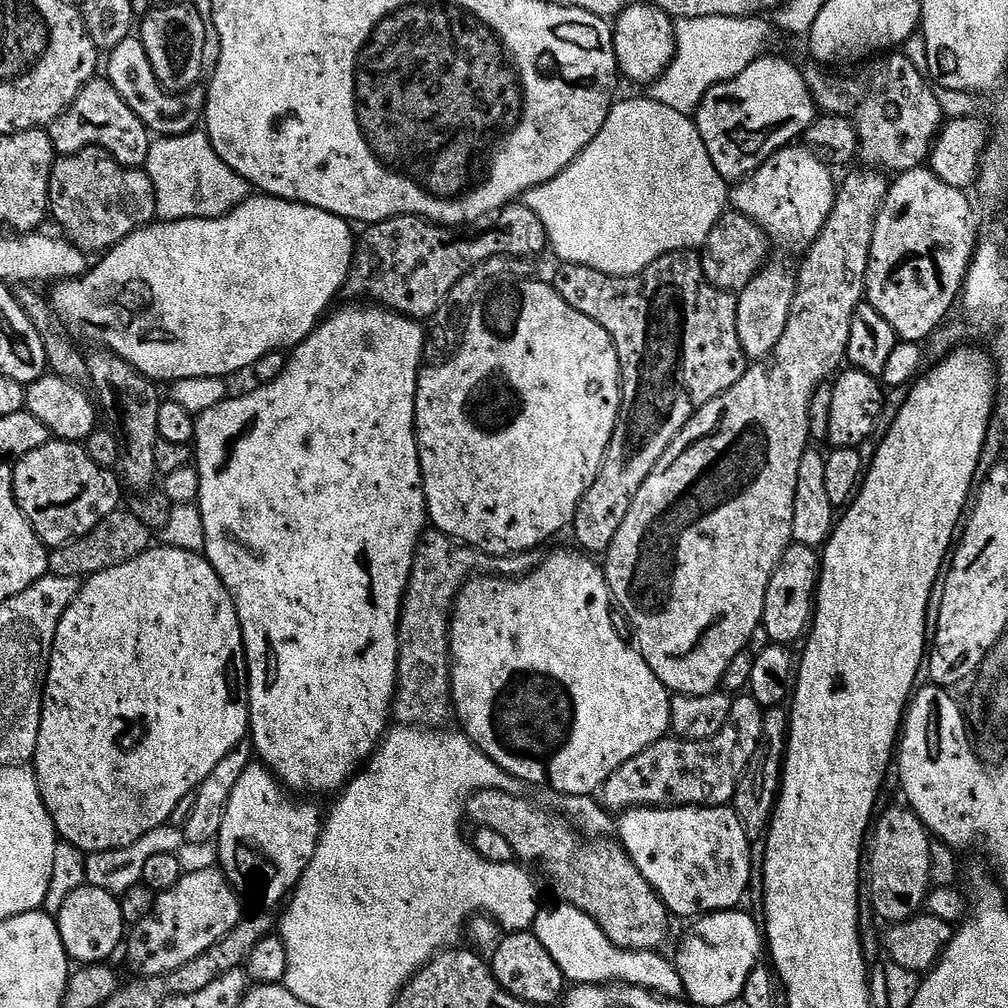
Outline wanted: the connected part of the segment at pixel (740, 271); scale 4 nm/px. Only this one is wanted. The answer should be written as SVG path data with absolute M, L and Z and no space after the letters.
M725 211L724 216L718 218L714 230L710 230L710 238L706 238L702 249L704 277L723 292L739 294L765 267L768 248L770 241L756 223L741 212Z

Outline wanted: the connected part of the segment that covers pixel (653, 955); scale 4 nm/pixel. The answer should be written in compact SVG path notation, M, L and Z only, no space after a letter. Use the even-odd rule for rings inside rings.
M558 904L556 908L544 908L538 913L532 927L535 936L546 947L554 962L558 963L565 979L572 984L619 984L644 988L663 999L679 999L683 984L675 963L660 956L657 951L634 952L618 948L606 937L601 927L584 911L572 905Z

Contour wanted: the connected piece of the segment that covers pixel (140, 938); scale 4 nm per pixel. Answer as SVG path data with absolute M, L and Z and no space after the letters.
M200 868L197 872L181 875L178 886L157 895L156 906L150 918L135 925L126 944L128 956L141 977L165 976L168 972L186 966L219 940L224 940L239 926L241 897L229 884L223 872L212 868Z

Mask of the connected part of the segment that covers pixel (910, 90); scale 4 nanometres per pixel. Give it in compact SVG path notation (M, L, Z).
M884 54L864 67L868 66L856 77L827 76L824 72L809 71L806 79L817 109L852 121L856 128L858 156L868 163L865 165L892 174L921 167L931 157L932 146L946 124L933 85L904 54Z

